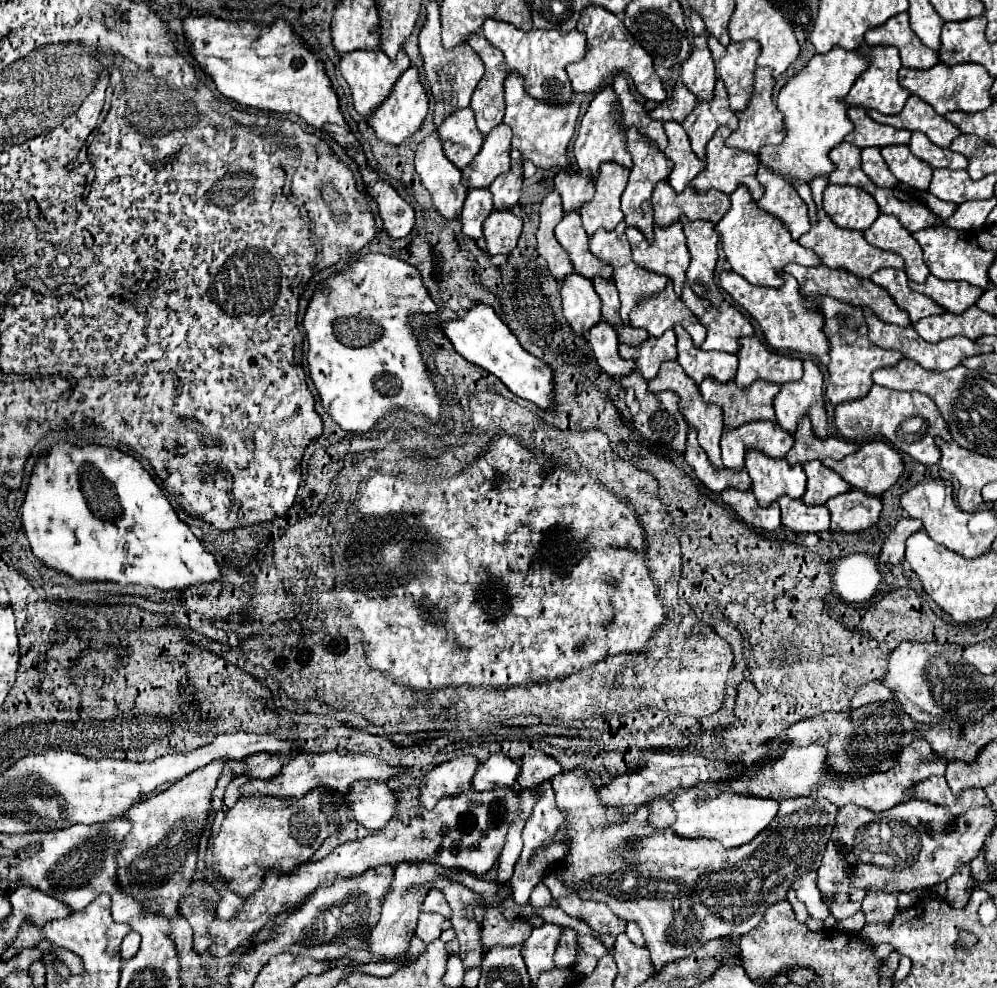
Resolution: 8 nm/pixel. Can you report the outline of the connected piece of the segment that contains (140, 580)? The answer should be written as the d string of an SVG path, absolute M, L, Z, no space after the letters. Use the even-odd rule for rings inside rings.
M60 440L58 448L62 452L44 452L38 456L22 504L22 526L36 558L76 580L114 580L158 590L182 590L220 578L220 568L212 554L180 522L162 490L134 456L96 444L74 446L66 440Z

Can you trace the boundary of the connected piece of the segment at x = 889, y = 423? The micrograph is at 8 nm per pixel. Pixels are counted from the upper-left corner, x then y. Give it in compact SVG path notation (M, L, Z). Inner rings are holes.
M874 384L870 392L860 400L838 404L834 408L832 424L836 432L846 440L884 438L898 452L906 452L920 464L938 462L940 454L938 454L938 446L934 444L934 438L946 432L944 418L940 416L936 404L928 396L920 392L900 392L892 388L882 388L878 384Z

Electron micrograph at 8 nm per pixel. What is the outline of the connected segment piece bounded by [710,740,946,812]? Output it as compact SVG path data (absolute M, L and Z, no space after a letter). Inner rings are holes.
M916 740L904 752L900 754L900 766L894 766L886 772L870 772L870 774L840 774L832 772L826 760L826 746L812 742L808 746L796 748L796 746L786 746L786 752L780 758L760 758L758 762L752 762L748 766L742 766L734 778L726 778L720 782L710 784L712 788L726 790L730 788L732 792L738 794L754 794L760 798L774 798L778 802L786 798L828 798L836 806L846 806L846 804L856 804L856 806L866 806L868 810L874 812L884 812L890 806L900 804L908 790L919 782L933 775L944 775L946 760L939 757L926 740Z

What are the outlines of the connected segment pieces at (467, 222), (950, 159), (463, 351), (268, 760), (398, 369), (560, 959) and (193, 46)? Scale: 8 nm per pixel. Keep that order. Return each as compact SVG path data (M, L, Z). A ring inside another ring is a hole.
M488 188L484 190L470 190L468 198L464 202L464 210L460 214L462 232L470 236L472 240L478 240L484 236L484 220L492 212L492 194Z
M912 132L912 140L908 144L914 156L924 160L932 168L944 168L944 166L968 166L966 158L962 154L956 154L948 148L938 148L934 146L926 134L922 132Z
M472 304L472 308L468 308L462 318L446 320L440 324L440 328L460 356L464 356L468 362L498 376L516 396L534 402L538 408L552 406L552 370L550 370L550 366L546 366L536 356L528 354L518 344L518 340L510 332L510 328L494 314L492 306Z
M260 752L260 754L252 754L246 758L246 770L244 774L252 776L252 778L274 778L282 768L282 762L278 760L276 754L268 754L268 752Z
M364 254L348 268L322 280L308 302L304 314L304 330L308 336L308 370L310 378L322 398L324 410L346 432L368 432L380 416L394 406L406 406L412 412L428 416L432 422L440 422L440 398L434 390L426 364L420 358L418 342L408 324L408 314L436 312L434 300L428 296L422 284L420 272L404 260L384 254Z
M564 928L562 932L562 940L558 942L558 950L556 950L556 968L572 968L574 966L574 958L576 958L576 940L574 940L576 932L570 928Z
M186 16L182 20L184 38L190 56L198 62L206 76L210 76L218 92L242 106L256 110L272 110L280 114L296 114L306 124L322 130L332 140L336 140L346 154L358 164L366 192L376 200L384 230L392 238L404 238L414 228L414 208L406 204L388 182L384 182L374 170L370 170L362 146L350 132L340 106L338 96L330 86L322 62L318 62L300 38L294 36L292 26L284 20L276 20L272 26L256 24L236 24L224 22L212 16Z

